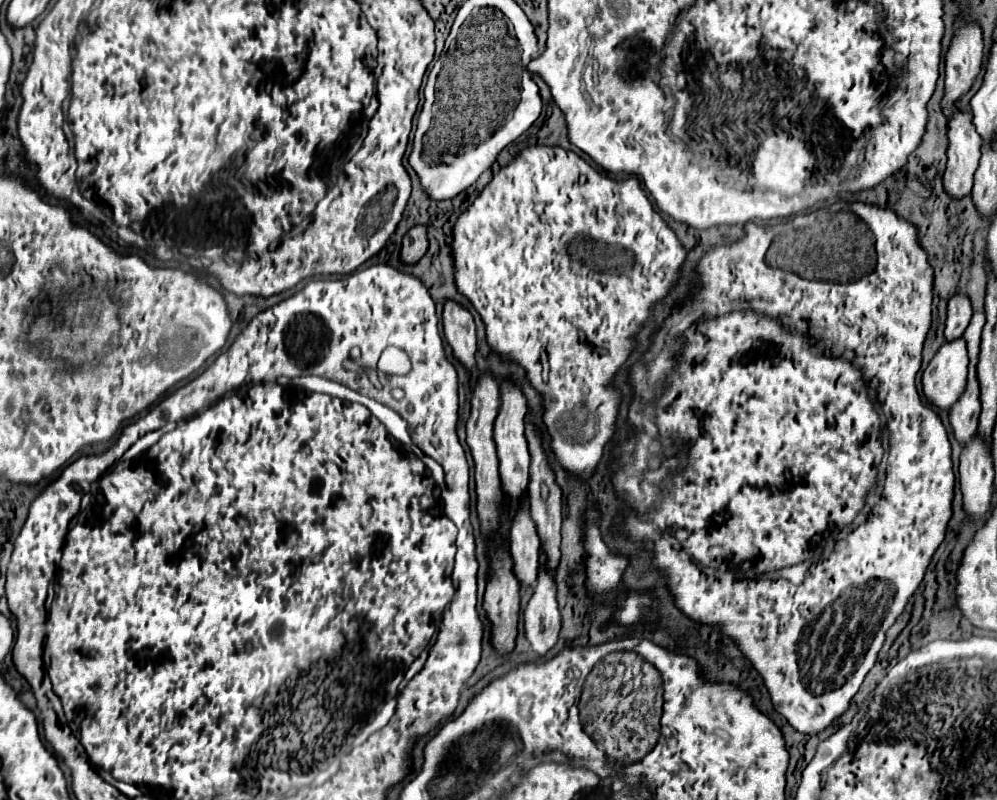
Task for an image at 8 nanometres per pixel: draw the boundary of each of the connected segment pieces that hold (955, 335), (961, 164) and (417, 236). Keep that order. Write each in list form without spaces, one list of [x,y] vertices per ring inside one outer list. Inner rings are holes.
[[[955,295],[949,301],[947,309],[947,327],[945,327],[945,341],[953,341],[963,337],[969,321],[971,321],[973,309],[965,295]]]
[[[961,111],[953,115],[953,121],[949,123],[949,149],[947,149],[947,169],[943,173],[943,189],[951,199],[963,199],[971,193],[973,187],[973,175],[979,167],[981,159],[981,137],[973,129],[971,113],[963,115]]]
[[[417,225],[413,227],[405,239],[403,239],[403,247],[401,247],[401,261],[403,263],[417,263],[425,251],[429,247],[429,241],[427,241],[427,233],[425,233],[425,227],[423,225]]]

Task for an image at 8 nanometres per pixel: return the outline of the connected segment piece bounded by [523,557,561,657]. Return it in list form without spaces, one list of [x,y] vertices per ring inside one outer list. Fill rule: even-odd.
[[[543,557],[535,593],[523,615],[525,615],[525,633],[531,643],[531,649],[539,657],[543,657],[557,643],[561,629],[561,615],[557,611],[555,601],[555,579],[545,571]]]

